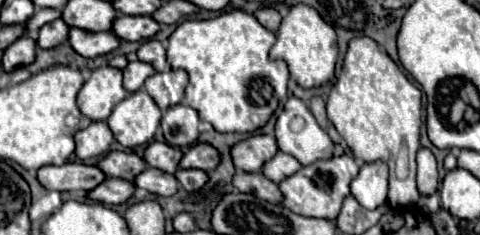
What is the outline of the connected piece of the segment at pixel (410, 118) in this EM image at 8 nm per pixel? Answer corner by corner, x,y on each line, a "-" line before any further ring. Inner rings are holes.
354,37
348,43
344,55
342,73
332,85
332,91
326,101
328,119
334,123
336,131
344,137
350,151
360,161
384,159
390,167
390,191
388,203
394,209
416,207
420,193
416,189
416,151
420,147
420,113
422,113
422,93
408,81
408,77
398,69
388,53
382,53
378,43
370,37
-
406,141
410,151
410,175
400,181
394,177
396,153

